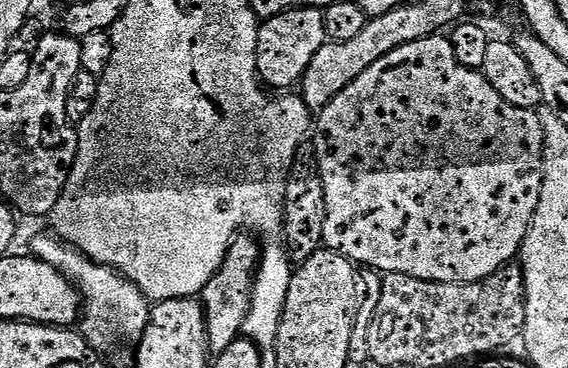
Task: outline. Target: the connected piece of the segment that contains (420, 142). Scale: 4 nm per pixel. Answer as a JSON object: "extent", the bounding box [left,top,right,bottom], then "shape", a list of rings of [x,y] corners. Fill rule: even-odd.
{"extent":[316,36,542,282],"shape":[[[431,36],[412,44],[404,44],[388,56],[376,60],[368,72],[360,72],[340,96],[336,96],[321,110],[316,118],[318,142],[316,157],[324,180],[326,219],[324,220],[324,246],[327,250],[339,250],[342,255],[362,268],[377,270],[383,275],[407,274],[420,280],[433,282],[478,282],[489,274],[495,274],[503,266],[513,263],[522,249],[522,242],[530,233],[530,225],[542,191],[542,119],[533,110],[516,108],[488,84],[477,69],[470,70],[460,64],[449,37]]]}

